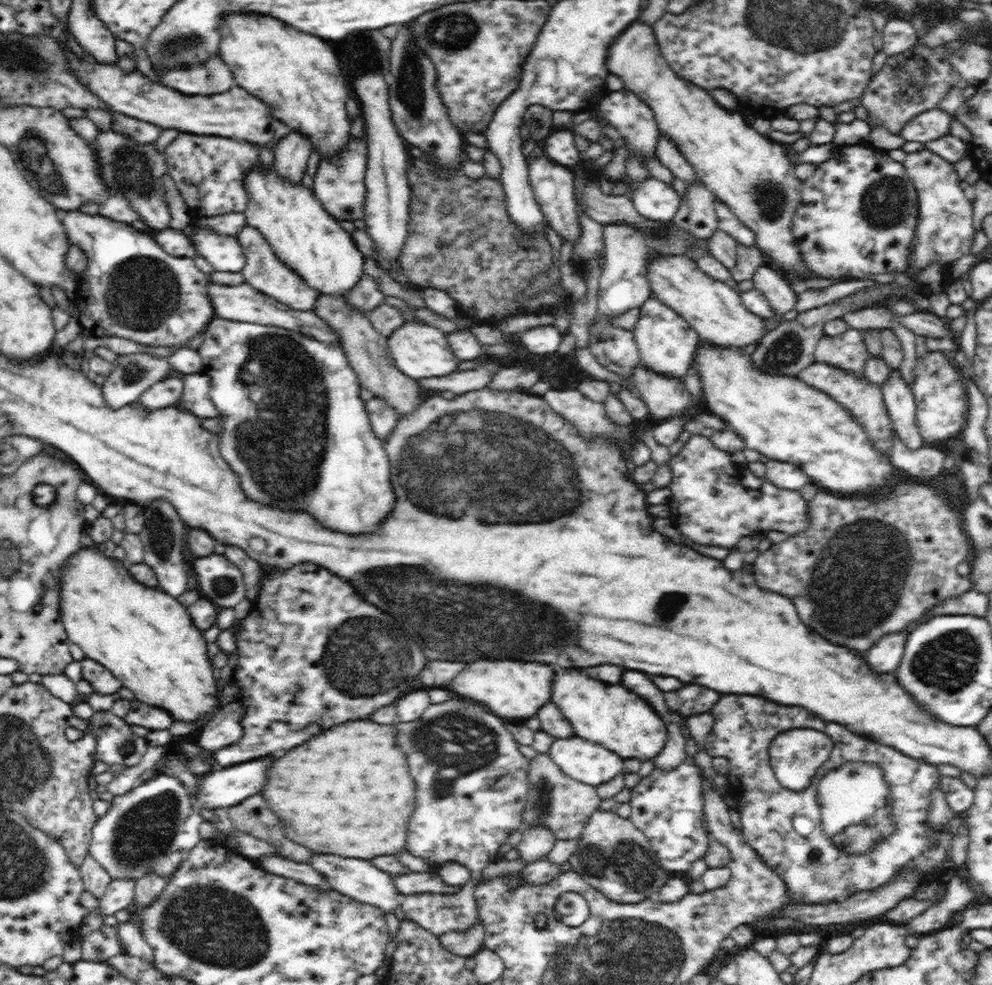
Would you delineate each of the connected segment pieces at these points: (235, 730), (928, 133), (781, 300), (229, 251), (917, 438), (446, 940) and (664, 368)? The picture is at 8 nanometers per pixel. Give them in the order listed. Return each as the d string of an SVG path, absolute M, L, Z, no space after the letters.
M234 700L226 708L222 708L222 712L216 712L216 716L200 732L196 746L200 746L206 752L214 753L240 740L243 735L244 711L246 711L246 705Z
M936 107L916 115L914 119L904 126L899 135L904 138L905 142L921 142L925 144L950 134L950 121L952 119L954 119L953 115Z
M772 263L758 267L752 281L753 286L765 296L777 316L784 316L796 308L798 297L790 289L789 278Z
M198 225L194 246L198 254L213 265L215 271L242 272L246 257L236 236L220 236L214 228Z
M894 369L892 376L884 382L881 390L897 437L910 450L922 448L924 441L923 436L920 436L920 428L916 421L917 407L913 391L898 369Z
M478 921L465 931L450 931L439 935L441 945L455 956L474 957L478 950L484 948L484 925Z
M654 293L639 309L640 318L633 326L633 335L640 352L641 364L648 366L654 373L664 374L664 377L676 377L680 381L685 381L693 355L701 340L699 334L675 309L660 301Z

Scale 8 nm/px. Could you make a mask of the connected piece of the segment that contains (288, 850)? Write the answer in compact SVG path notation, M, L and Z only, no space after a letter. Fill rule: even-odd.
M248 796L240 804L228 806L227 812L234 829L266 841L276 847L280 856L298 863L309 863L308 858L312 858L312 850L294 844L284 836L282 822L272 814L264 796Z

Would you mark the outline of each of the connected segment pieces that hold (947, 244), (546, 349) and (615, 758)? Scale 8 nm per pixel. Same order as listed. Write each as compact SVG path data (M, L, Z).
M930 150L907 154L903 161L910 180L917 192L917 224L909 253L909 276L930 263L940 263L942 270L948 270L963 254L970 251L976 228L973 226L973 204L966 199L960 187L960 178L954 165Z
M540 325L518 332L516 343L532 354L549 355L557 352L562 337L556 326Z
M576 734L570 737L557 737L551 744L548 754L565 775L590 786L606 784L616 774L623 773L623 758L620 758L619 754Z

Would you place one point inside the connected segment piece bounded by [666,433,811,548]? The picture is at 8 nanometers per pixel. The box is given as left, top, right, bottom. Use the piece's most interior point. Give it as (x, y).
(707, 486)

